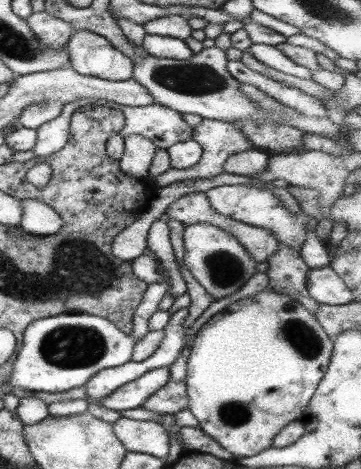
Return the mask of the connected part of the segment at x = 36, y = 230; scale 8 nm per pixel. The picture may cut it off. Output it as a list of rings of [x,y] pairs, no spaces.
[[[35,199],[21,200],[21,227],[33,236],[49,236],[55,234],[63,224],[59,213],[43,202]]]

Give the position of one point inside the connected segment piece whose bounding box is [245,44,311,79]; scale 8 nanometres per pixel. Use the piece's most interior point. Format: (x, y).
(268, 55)

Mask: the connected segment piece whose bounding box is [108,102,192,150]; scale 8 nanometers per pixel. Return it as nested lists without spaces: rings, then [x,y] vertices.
[[[108,102],[111,109],[119,109],[124,116],[124,124],[118,134],[125,138],[141,135],[155,145],[156,149],[169,148],[175,142],[191,139],[192,127],[181,115],[164,106]]]

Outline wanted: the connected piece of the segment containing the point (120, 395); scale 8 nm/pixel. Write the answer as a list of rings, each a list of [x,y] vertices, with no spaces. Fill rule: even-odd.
[[[168,367],[153,369],[137,377],[136,380],[123,384],[102,400],[95,401],[87,396],[83,404],[99,403],[100,406],[116,412],[133,409],[143,404],[152,393],[157,392],[169,380]]]

